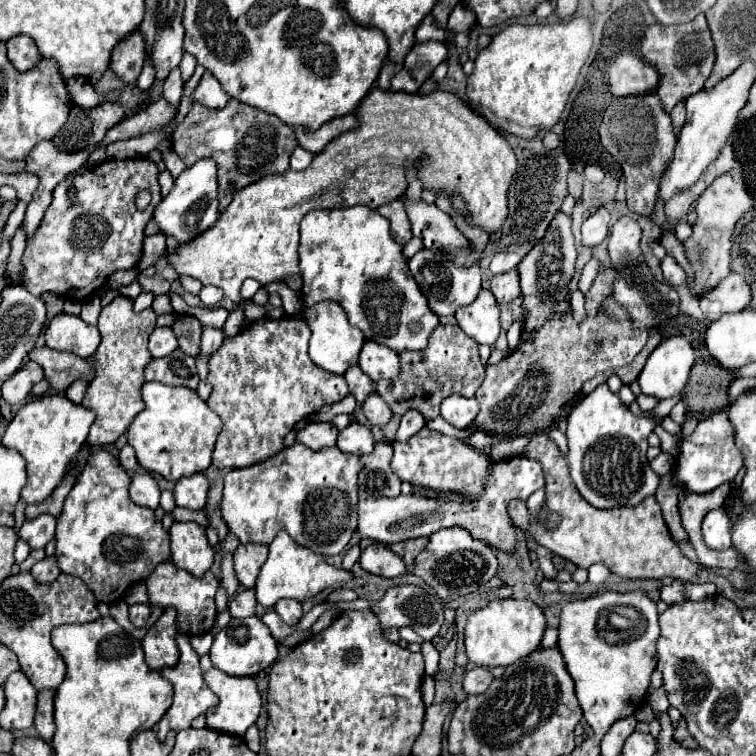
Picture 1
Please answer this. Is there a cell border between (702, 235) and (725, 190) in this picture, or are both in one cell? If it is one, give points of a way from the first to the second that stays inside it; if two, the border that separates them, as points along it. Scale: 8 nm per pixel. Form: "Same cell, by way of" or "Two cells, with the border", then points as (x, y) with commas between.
Same cell, by way of (709, 209)

